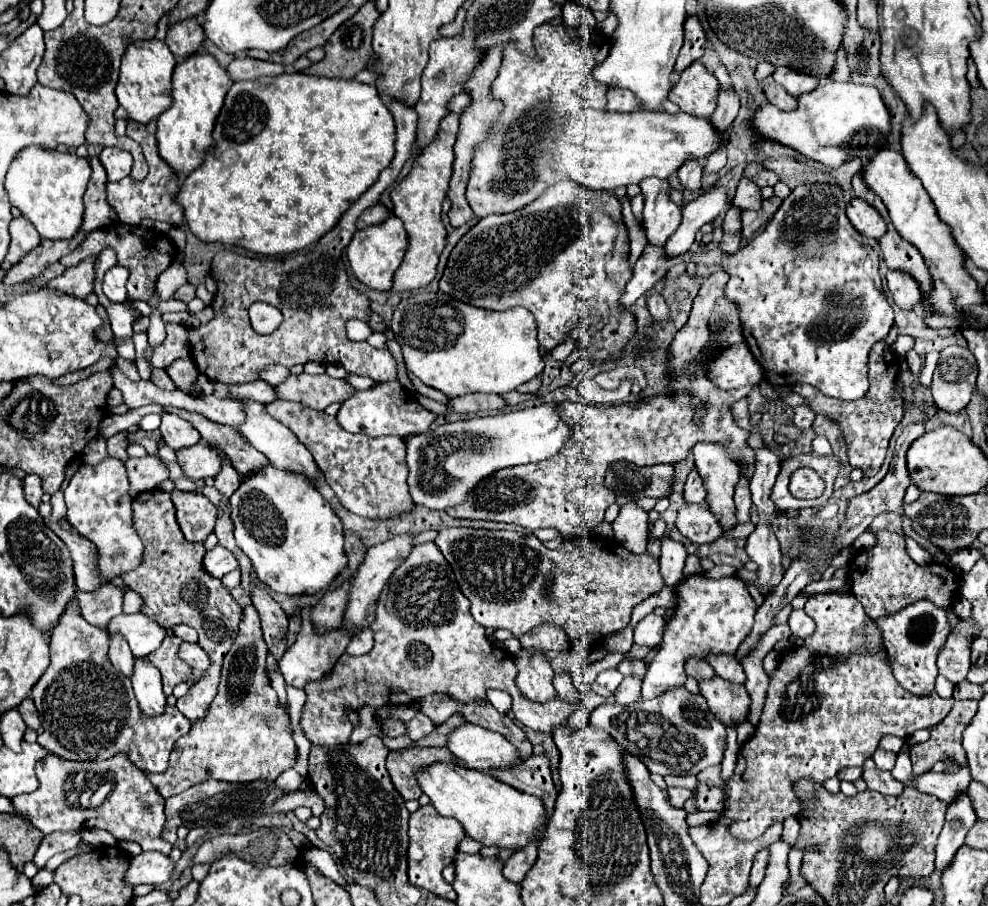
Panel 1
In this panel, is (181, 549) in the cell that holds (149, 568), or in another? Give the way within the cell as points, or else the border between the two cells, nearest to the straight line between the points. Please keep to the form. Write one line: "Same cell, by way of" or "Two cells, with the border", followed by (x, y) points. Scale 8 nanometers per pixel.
Same cell, by way of (156, 563), (178, 556)

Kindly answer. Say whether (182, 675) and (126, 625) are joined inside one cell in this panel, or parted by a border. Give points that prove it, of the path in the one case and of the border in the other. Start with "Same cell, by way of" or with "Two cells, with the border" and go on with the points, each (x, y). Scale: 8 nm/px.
Two cells, with the border (148, 656), (150, 655), (150, 652), (154, 652), (156, 648), (160, 647), (160, 644), (162, 644), (164, 638), (166, 638), (167, 635)

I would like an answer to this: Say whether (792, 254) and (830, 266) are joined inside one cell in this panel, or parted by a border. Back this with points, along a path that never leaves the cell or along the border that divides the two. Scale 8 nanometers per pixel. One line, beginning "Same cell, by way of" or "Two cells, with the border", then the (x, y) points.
Same cell, by way of (810, 264)

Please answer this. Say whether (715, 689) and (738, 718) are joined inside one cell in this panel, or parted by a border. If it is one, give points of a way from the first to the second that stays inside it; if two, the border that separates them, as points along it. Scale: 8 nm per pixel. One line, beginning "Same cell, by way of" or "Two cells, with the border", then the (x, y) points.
Same cell, by way of (721, 692)

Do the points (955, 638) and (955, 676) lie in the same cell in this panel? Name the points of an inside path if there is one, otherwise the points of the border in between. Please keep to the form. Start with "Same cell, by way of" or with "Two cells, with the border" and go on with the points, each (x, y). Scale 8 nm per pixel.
Same cell, by way of (964, 666), (958, 676)

